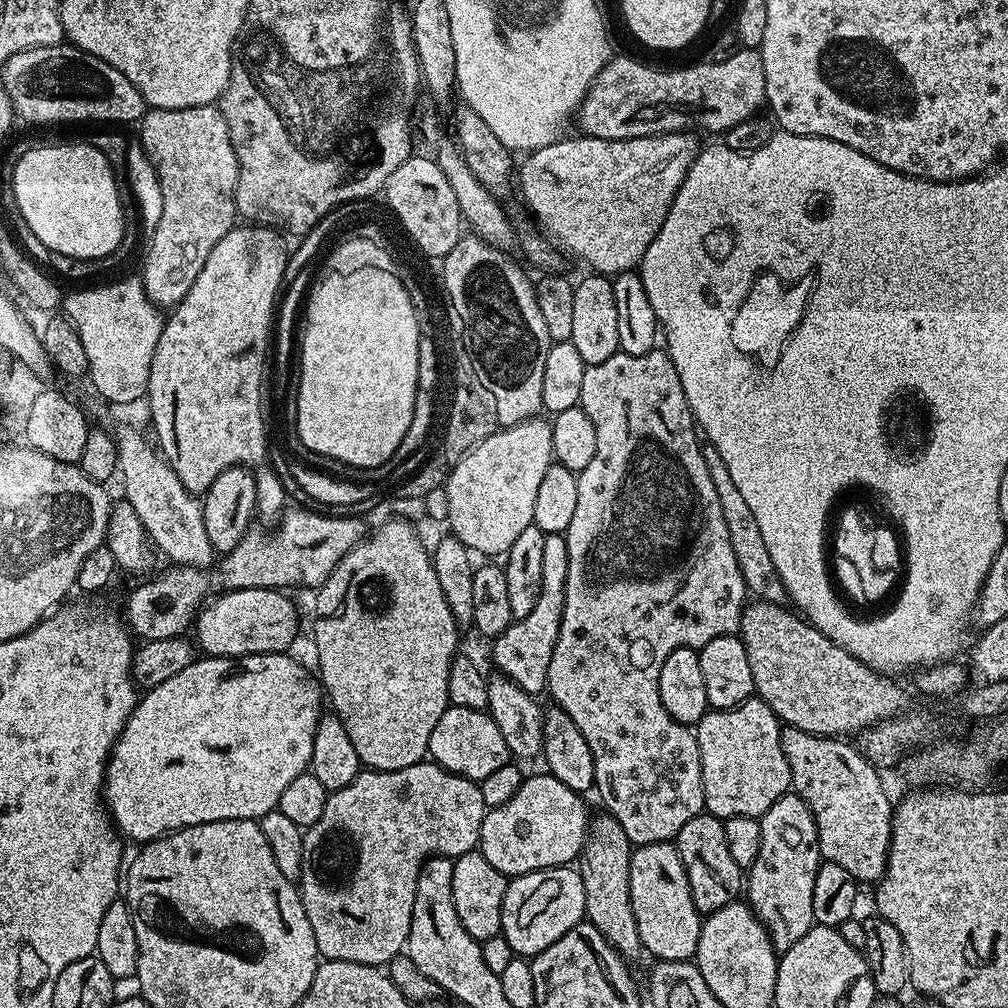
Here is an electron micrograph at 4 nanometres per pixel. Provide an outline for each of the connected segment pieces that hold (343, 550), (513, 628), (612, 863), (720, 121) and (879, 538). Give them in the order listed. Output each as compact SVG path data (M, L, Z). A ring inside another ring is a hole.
M292 506L289 507L287 509L287 511L285 511L284 515L280 517L278 523L275 525L274 531L276 531L276 533L273 534L273 536L267 536L266 533L264 532L255 532L255 530L249 530L245 533L245 535L242 537L242 539L238 542L238 544L235 546L234 550L230 550L227 555L225 555L223 557L223 559L221 559L219 563L217 563L215 566L207 569L207 568L185 568L183 566L172 566L169 567L169 572L164 572L161 574L161 576L156 576L153 575L151 578L148 579L152 579L153 580L148 580L145 582L145 584L140 584L137 586L136 589L133 590L132 593L129 594L128 596L128 601L125 602L124 604L124 612L122 611L122 616L123 619L126 621L127 627L130 629L133 637L139 638L141 641L146 641L146 640L157 640L158 638L174 638L175 636L184 636L185 633L187 633L187 628L188 631L189 629L191 629L193 627L195 618L196 618L196 613L200 611L201 608L204 607L206 601L209 599L209 597L211 597L213 594L219 594L225 590L231 590L234 588L237 588L238 590L254 590L255 588L274 588L277 590L292 590L292 589L288 589L288 588L312 588L311 590L316 590L319 589L320 585L324 584L326 582L326 578L330 578L330 574L333 572L333 570L338 566L338 562L342 562L342 558L346 558L346 554L351 550L351 548L354 547L354 545L356 543L358 543L358 541L363 540L365 535L366 535L366 527L364 528L364 524L363 524L363 519L357 518L355 516L323 516L322 514L318 514L317 512L312 512L309 508L301 508L299 506Z
M545 535L542 586L538 602L534 602L534 610L530 610L526 618L513 620L512 625L502 635L491 641L495 671L522 686L522 690L533 694L543 693L548 682L550 658L554 658L554 646L558 642L558 630L562 626L562 606L566 606L566 569L569 560L570 554L563 535Z
M593 815L588 839L584 841L584 850L578 860L578 871L586 894L584 914L587 923L593 924L604 935L606 942L610 942L612 949L628 962L638 959L644 952L642 938L638 938L638 922L634 922L634 906L630 898L633 851L630 838L626 838L626 830L622 830L613 816Z
M743 47L741 51L734 56L734 58L726 58L725 60L718 60L715 62L703 62L704 64L692 64L689 68L672 68L669 72L663 72L660 68L651 68L648 64L643 64L640 60L631 60L628 56L620 56L620 54L613 55L612 59L609 60L608 64L602 69L599 74L594 78L594 82L588 87L588 93L584 96L584 101L581 102L578 109L578 120L580 116L580 128L579 131L585 136L593 136L594 138L606 138L607 140L629 140L630 138L642 138L643 136L663 136L666 132L687 132L689 130L697 130L701 128L704 132L717 132L717 134L723 134L729 132L734 126L738 126L738 122L746 122L746 118L757 115L765 107L766 104L766 70L762 70L762 58L760 57L759 51L754 48Z
M856 508L846 509L841 514L836 528L836 552L845 564L845 568L840 572L840 580L848 587L849 594L856 600L880 600L892 587L895 589L902 576L902 544L897 533L892 533L886 525L879 524L874 517L867 516Z

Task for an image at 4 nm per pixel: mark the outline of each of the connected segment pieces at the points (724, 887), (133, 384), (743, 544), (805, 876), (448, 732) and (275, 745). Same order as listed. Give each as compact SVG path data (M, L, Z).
M701 814L690 818L690 822L686 822L686 826L682 826L674 843L682 858L682 866L686 866L686 878L690 878L690 894L694 898L694 906L701 914L722 910L722 906L733 903L739 897L736 896L739 892L741 895L742 869L738 866L738 862L734 862L730 849L726 846L724 821L719 816Z
M116 280L97 288L84 288L63 297L63 315L68 317L82 338L88 363L87 379L112 404L132 404L148 390L150 362L164 329L165 317L146 294L143 283Z
M705 443L702 447L702 458L706 458L706 470L710 470L710 479L714 481L714 490L718 490L718 502L722 502L722 514L726 517L726 530L730 530L730 544L734 546L734 556L738 558L738 566L746 582L749 593L757 600L769 600L772 604L787 605L789 603L786 586L782 586L782 578L778 578L778 570L774 570L774 562L770 562L770 553L766 551L766 541L762 539L762 530L746 498L738 491L734 478L726 462L722 462L722 454L713 444Z
M785 794L782 798L778 798L778 802L774 802L774 806L770 806L770 810L766 810L766 814L759 817L759 821L762 826L762 847L758 850L758 858L754 858L754 866L746 872L746 896L748 892L746 903L752 913L764 923L764 929L768 931L768 937L772 939L772 945L776 947L777 953L783 954L786 950L790 950L790 946L794 946L794 942L798 942L798 938L802 938L802 934L806 934L814 926L814 878L818 878L818 870L822 863L818 830L810 806L806 806L803 798L795 794Z
M451 706L442 714L442 718L438 718L434 734L430 734L428 756L448 772L477 782L484 780L486 774L498 770L498 766L509 763L510 760L506 738L502 738L502 730L498 730L494 718L488 715L487 711L479 712Z
M271 652L270 654L250 654L249 656L204 656L197 658L186 670L166 678L158 686L147 689L137 699L136 709L130 714L122 734L116 739L112 755L108 757L108 767L104 769L103 799L121 837L129 841L147 842L166 836L178 828L189 828L195 824L218 822L219 820L255 820L280 807L282 793L286 786L298 778L298 774L309 771L314 750L314 730L322 715L322 685L315 675L312 676L292 657L292 654Z

